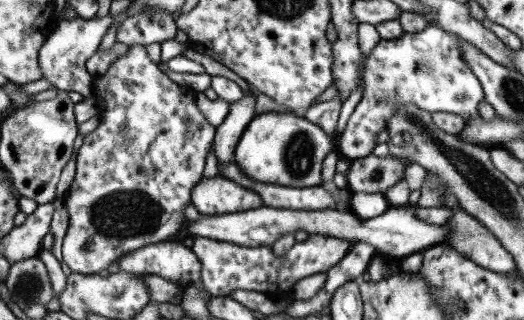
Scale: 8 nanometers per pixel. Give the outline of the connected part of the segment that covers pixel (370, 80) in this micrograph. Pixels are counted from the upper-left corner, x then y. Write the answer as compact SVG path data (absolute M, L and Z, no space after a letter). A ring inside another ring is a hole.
M427 25L420 33L403 33L398 39L381 40L369 52L363 73L363 93L348 116L346 125L334 141L334 149L345 159L354 160L371 154L375 147L376 134L386 129L386 120L394 114L396 106L410 102L418 109L432 114L436 111L453 113L464 122L472 121L478 115L478 103L483 99L483 90L479 80L470 72L468 64L462 58L461 45L457 37L449 35L433 25Z

